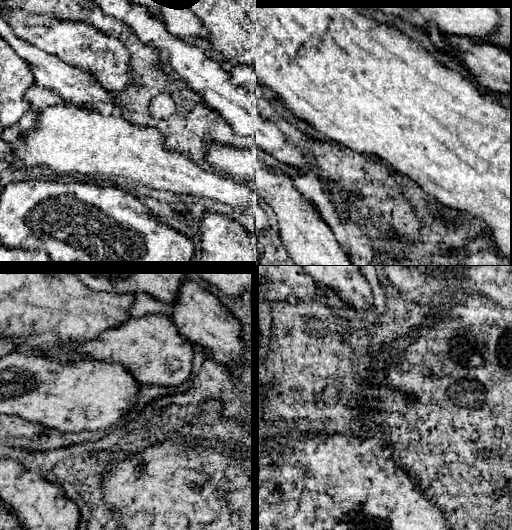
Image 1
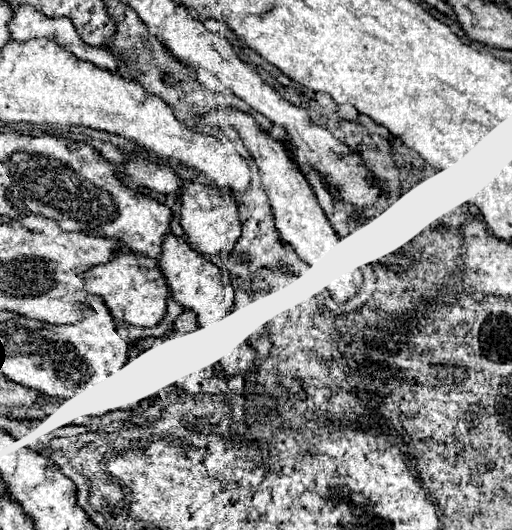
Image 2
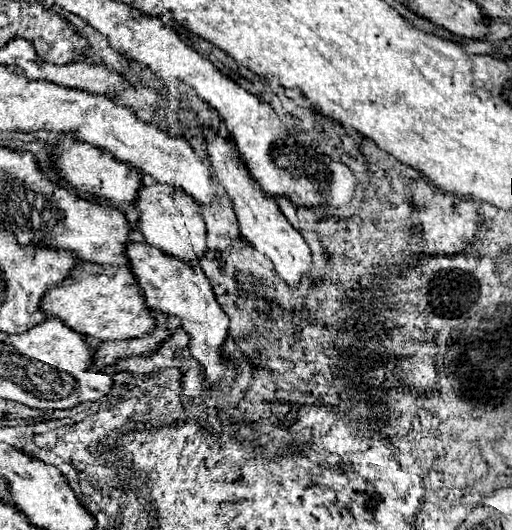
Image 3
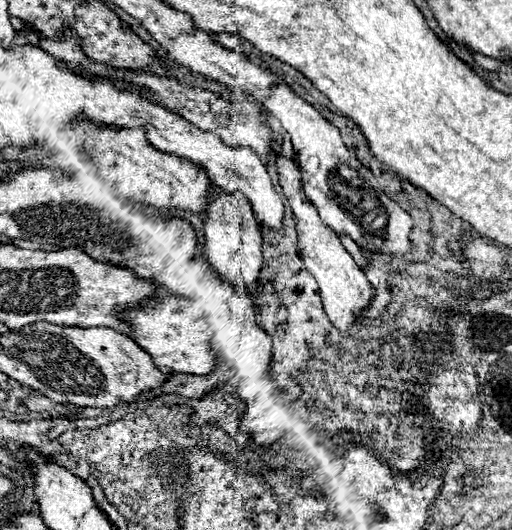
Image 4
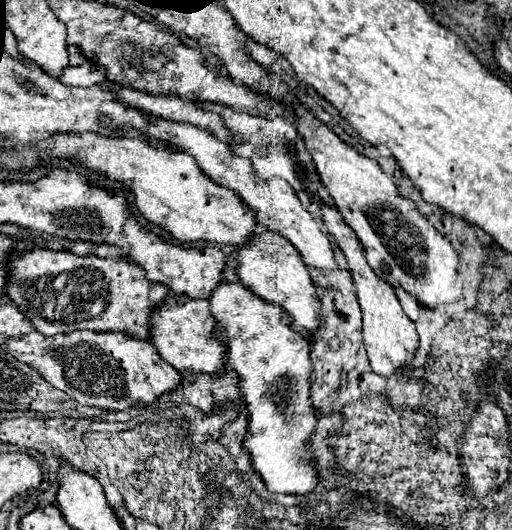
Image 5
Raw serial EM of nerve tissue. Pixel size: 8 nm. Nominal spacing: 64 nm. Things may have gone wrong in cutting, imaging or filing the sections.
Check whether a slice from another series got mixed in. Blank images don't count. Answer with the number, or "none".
none

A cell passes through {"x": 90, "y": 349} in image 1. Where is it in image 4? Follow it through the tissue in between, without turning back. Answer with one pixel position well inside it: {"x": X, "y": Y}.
{"x": 170, "y": 330}

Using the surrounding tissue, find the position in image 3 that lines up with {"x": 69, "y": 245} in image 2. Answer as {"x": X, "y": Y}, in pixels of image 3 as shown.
{"x": 17, "y": 263}

